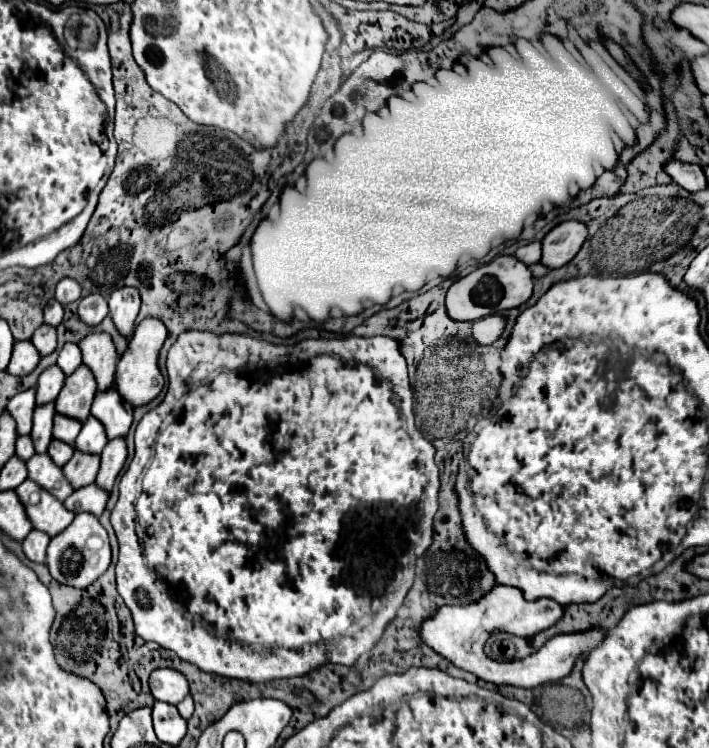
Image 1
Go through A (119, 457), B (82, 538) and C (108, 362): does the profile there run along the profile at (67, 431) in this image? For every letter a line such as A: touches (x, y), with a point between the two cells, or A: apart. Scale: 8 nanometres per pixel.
A: apart
B: apart
C: apart

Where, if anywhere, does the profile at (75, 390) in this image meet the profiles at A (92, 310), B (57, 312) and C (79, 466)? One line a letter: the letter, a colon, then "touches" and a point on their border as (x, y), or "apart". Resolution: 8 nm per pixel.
A: apart
B: apart
C: apart

